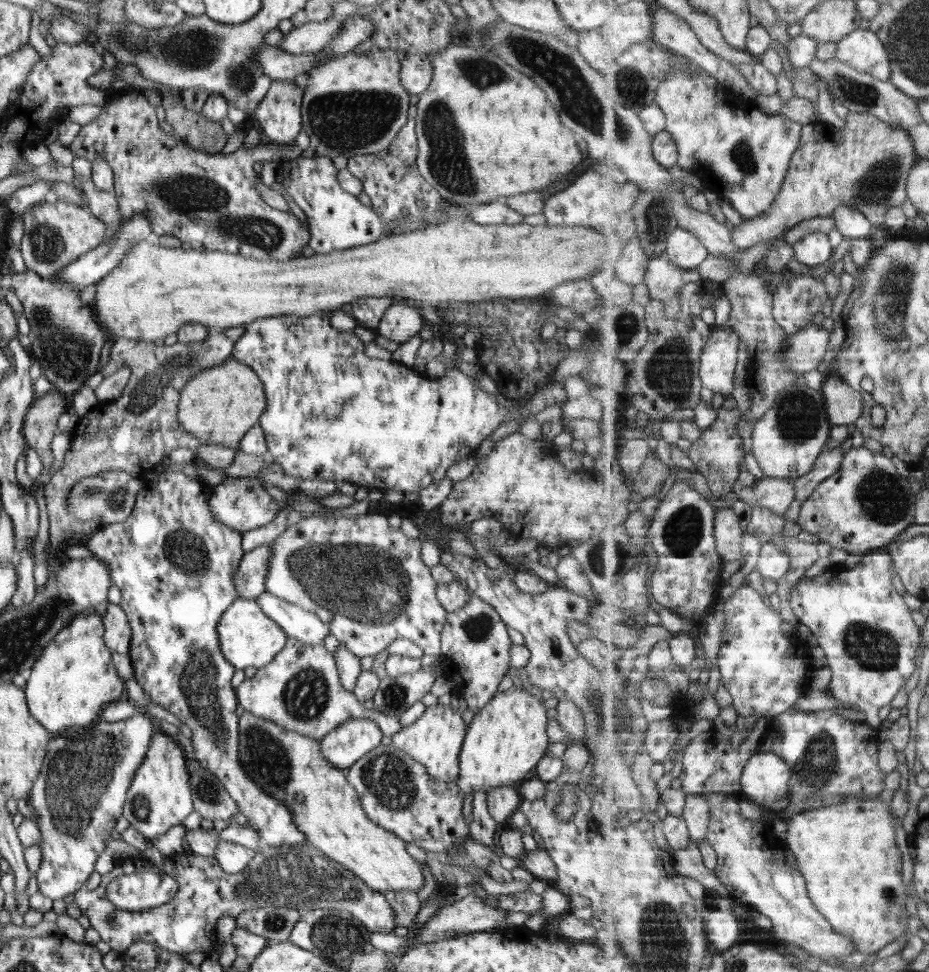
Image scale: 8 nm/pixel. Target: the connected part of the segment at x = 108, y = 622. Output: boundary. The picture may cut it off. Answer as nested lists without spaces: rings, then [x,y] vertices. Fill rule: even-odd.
[[[108,604],[108,610],[102,620],[103,640],[112,652],[128,654],[131,642],[131,627],[124,610],[116,604]]]

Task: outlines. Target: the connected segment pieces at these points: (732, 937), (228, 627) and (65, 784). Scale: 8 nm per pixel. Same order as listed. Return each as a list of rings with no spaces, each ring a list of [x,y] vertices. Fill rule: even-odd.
[[[712,908],[707,917],[707,932],[712,949],[717,952],[740,948],[738,940],[742,938],[740,920],[734,912],[726,912],[726,908]]]
[[[237,598],[233,604],[224,611],[222,620],[218,622],[218,641],[220,641],[220,650],[225,659],[235,669],[244,670],[245,668],[260,668],[268,664],[273,656],[282,650],[282,647],[288,640],[284,630],[278,623],[272,621],[272,618],[264,614],[264,611],[258,607],[255,600]]]
[[[138,710],[129,719],[109,723],[95,722],[86,736],[56,736],[47,746],[39,777],[31,788],[30,801],[38,811],[36,820],[40,829],[40,842],[43,860],[35,873],[38,890],[53,901],[64,898],[85,886],[86,880],[95,870],[95,864],[106,841],[112,840],[116,819],[123,814],[127,792],[140,764],[148,752],[154,733],[159,729],[155,720]]]

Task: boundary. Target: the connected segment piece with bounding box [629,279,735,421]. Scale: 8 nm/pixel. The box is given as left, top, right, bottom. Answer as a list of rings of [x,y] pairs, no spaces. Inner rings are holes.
[[[704,279],[703,281],[686,283],[681,288],[682,312],[679,317],[670,317],[667,314],[666,304],[662,299],[653,299],[647,305],[647,321],[651,328],[649,343],[642,349],[640,356],[630,362],[630,390],[629,395],[634,398],[634,404],[640,410],[649,412],[654,420],[667,420],[670,412],[681,408],[696,408],[702,399],[712,400],[714,391],[707,388],[702,376],[702,358],[712,333],[721,326],[732,324],[734,312],[733,300],[729,297],[727,286],[723,281]],[[712,308],[716,311],[716,323],[710,324],[704,320],[704,310]]]

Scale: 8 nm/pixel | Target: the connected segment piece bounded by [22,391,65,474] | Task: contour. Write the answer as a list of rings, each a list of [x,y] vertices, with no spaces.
[[[61,392],[38,394],[28,407],[23,420],[26,446],[34,448],[42,459],[42,474],[49,472],[54,462],[51,442],[57,430],[59,416],[64,413],[65,398]]]

